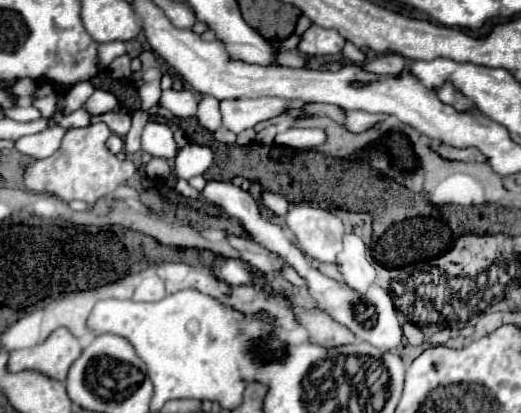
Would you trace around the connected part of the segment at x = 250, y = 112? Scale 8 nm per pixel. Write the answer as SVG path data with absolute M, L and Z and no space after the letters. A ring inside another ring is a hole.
M272 96L262 98L238 98L238 100L222 100L220 112L224 118L224 128L240 134L246 128L254 128L258 122L266 122L278 116L282 110L292 110L292 116L300 112L302 100L282 100Z

